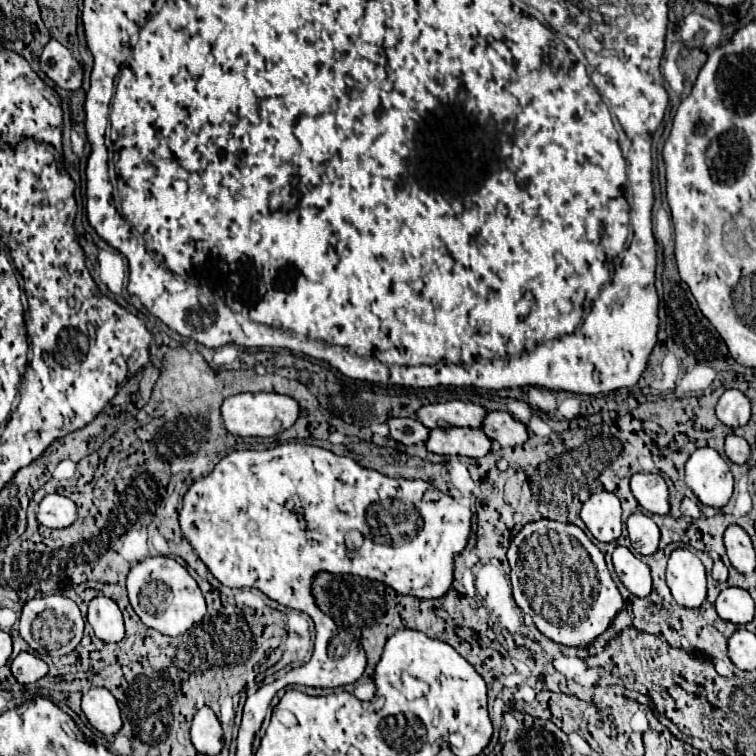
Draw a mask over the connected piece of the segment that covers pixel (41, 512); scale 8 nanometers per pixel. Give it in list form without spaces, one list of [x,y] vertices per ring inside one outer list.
[[[46,495],[38,507],[38,521],[44,527],[52,529],[64,529],[70,527],[78,517],[78,507],[72,499],[64,495]]]

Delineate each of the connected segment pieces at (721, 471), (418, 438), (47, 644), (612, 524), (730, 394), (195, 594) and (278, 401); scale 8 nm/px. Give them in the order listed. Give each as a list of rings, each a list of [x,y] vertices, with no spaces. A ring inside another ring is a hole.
[[[710,447],[696,449],[686,463],[686,485],[698,497],[700,503],[722,509],[734,487],[734,477],[726,461]]]
[[[390,419],[388,425],[390,425],[390,437],[404,445],[424,443],[430,437],[430,429],[422,425],[418,419]]]
[[[62,595],[36,597],[28,601],[22,609],[20,635],[30,645],[30,649],[34,649],[38,655],[60,657],[74,651],[82,639],[82,631],[84,631],[84,619],[80,615],[80,609],[68,597],[62,597]]]
[[[594,493],[580,511],[588,531],[602,543],[612,543],[622,535],[622,507],[616,495]]]
[[[728,389],[716,405],[716,415],[724,425],[732,429],[742,427],[750,421],[750,401],[738,389]]]
[[[148,557],[140,561],[130,569],[126,585],[130,605],[140,621],[162,635],[182,635],[206,615],[206,601],[200,593],[198,583],[180,563],[170,557]]]
[[[240,393],[224,399],[222,419],[226,429],[238,437],[272,437],[290,429],[300,417],[300,405],[290,395],[280,393]]]

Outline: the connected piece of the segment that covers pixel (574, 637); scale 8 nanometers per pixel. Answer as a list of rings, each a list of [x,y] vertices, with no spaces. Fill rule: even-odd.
[[[540,519],[524,525],[524,529],[512,539],[508,547],[508,561],[512,567],[510,581],[516,605],[524,613],[530,613],[538,631],[558,645],[590,649],[598,635],[602,635],[614,623],[616,615],[624,609],[624,599],[610,577],[604,553],[576,525],[550,519]]]

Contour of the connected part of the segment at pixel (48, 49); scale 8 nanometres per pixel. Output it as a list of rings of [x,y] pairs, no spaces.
[[[52,39],[44,47],[44,51],[40,55],[40,67],[58,87],[62,87],[66,91],[78,91],[82,87],[82,81],[84,81],[82,65],[56,39]]]

